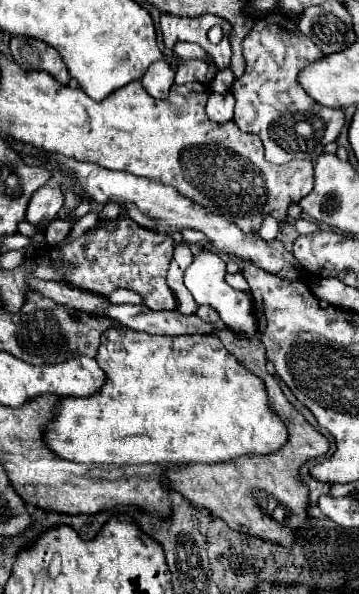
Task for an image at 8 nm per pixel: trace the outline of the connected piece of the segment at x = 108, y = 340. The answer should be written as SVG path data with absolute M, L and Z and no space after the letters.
M126 327L120 329L108 329L102 335L100 349L96 355L98 365L106 373L106 385L102 391L98 391L92 397L64 397L62 405L56 405L56 417L50 429L46 431L46 445L60 455L66 461L76 461L76 463L108 463L108 465L134 465L134 463L172 463L172 465L212 465L212 463L226 463L234 461L238 457L248 457L248 455L270 455L282 449L282 445L288 441L288 429L286 423L274 415L274 409L268 403L268 393L264 387L264 381L250 373L224 345L218 341L218 337L202 337L202 335L190 335L190 337L162 337L162 335L148 335L148 333L138 333Z

